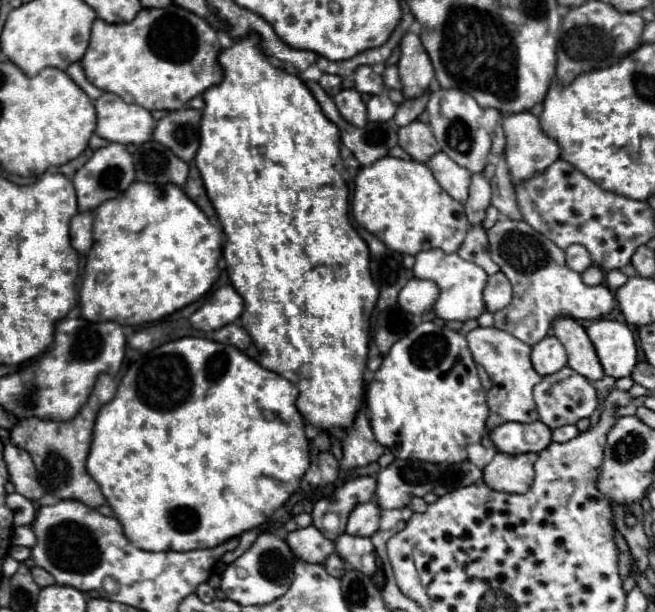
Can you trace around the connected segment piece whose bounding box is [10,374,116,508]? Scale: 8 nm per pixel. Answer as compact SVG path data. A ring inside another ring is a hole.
M100 374L88 402L82 406L82 410L78 412L76 418L72 418L68 422L24 418L12 428L12 432L10 432L12 444L30 452L32 460L36 462L40 482L44 484L48 494L52 494L54 498L80 500L80 502L88 504L90 508L98 508L104 504L100 486L86 472L86 458L88 458L88 450L90 450L90 442L92 442L92 428L94 428L96 414L104 404L108 404L108 400L112 400L114 394L116 394L116 382L108 374Z

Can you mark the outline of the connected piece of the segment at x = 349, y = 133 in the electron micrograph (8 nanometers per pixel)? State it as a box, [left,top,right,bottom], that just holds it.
[308,82,388,164]

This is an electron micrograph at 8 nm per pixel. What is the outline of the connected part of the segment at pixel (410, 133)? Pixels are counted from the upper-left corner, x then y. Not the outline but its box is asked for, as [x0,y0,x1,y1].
[398,120,440,162]

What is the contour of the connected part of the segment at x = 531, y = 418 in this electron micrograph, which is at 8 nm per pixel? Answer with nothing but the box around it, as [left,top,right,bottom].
[466,328,542,448]

